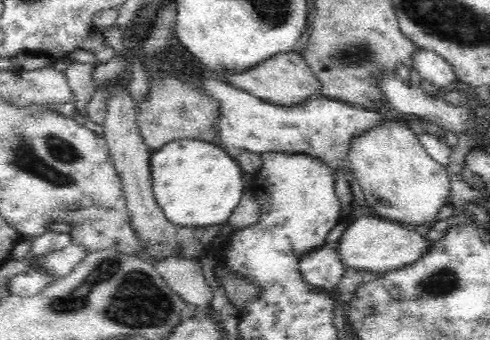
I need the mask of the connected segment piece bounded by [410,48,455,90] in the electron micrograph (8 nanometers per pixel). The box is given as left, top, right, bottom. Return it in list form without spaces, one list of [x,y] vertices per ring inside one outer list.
[[[419,48],[410,61],[410,66],[420,74],[421,79],[438,89],[442,90],[454,82],[452,65],[432,51]]]

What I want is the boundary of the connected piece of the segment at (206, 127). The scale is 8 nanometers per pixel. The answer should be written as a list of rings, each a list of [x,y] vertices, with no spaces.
[[[172,76],[153,80],[149,99],[138,105],[138,128],[150,151],[184,139],[203,140],[219,145],[216,135],[212,133],[212,126],[218,120],[218,105],[206,93],[197,90],[192,82],[182,82]]]

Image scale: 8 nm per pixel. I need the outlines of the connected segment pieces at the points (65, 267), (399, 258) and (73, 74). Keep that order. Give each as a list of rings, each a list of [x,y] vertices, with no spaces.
[[[70,243],[68,246],[55,250],[45,257],[37,260],[37,268],[45,268],[49,270],[51,274],[55,274],[58,279],[66,274],[70,274],[72,270],[80,263],[89,252],[82,247],[82,245],[76,245],[76,243]]]
[[[362,216],[352,220],[336,243],[336,253],[338,259],[344,263],[344,267],[382,274],[412,264],[428,248],[430,248],[430,241],[426,240],[424,235],[380,216]]]
[[[72,62],[65,70],[68,77],[68,85],[77,98],[75,108],[78,112],[86,115],[86,104],[95,95],[98,88],[94,85],[92,74],[93,67],[91,63]]]

